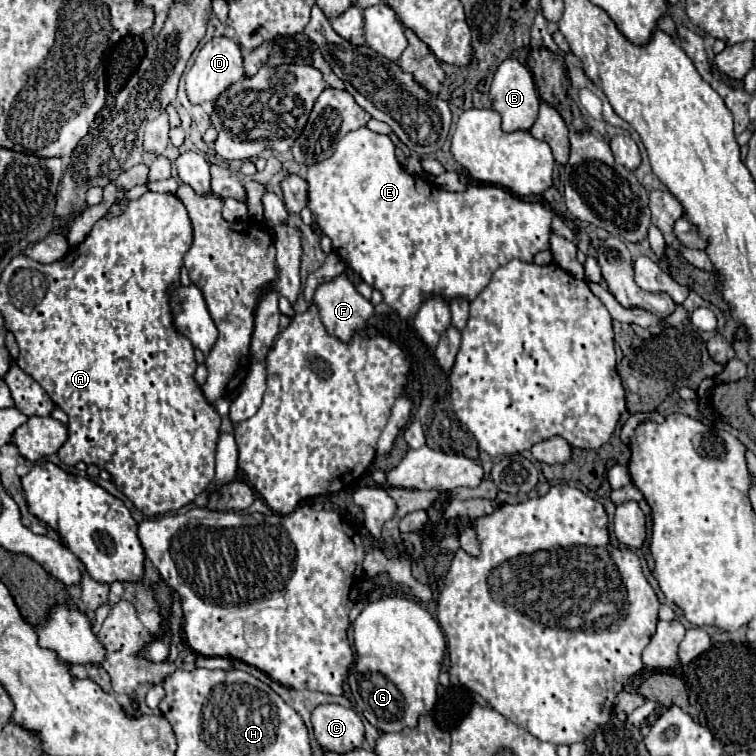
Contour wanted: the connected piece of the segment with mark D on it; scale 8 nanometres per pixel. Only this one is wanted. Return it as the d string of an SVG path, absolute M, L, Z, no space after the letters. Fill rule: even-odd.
M218 36L212 38L210 42L206 42L202 46L202 50L198 52L192 68L186 74L186 92L190 102L194 104L202 104L202 102L212 102L216 100L230 84L238 82L244 78L244 70L242 70L242 50L240 46L226 36Z

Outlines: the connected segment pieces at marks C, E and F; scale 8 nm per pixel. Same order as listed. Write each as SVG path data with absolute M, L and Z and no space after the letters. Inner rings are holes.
M322 704L312 710L316 742L332 752L350 752L364 742L364 724L356 710L340 704Z
M366 126L364 128L358 128L358 130L352 130L350 134L346 134L340 142L338 142L338 148L336 152L320 162L320 164L314 164L308 168L308 176L306 176L306 182L308 182L308 208L314 212L316 216L316 222L320 226L320 230L332 240L332 248L336 250L336 254L354 270L360 274L360 278L370 284L372 288L380 290L382 296L384 296L384 302L390 304L402 318L410 318L416 314L416 310L420 308L420 304L434 296L434 294L440 294L444 296L446 300L452 300L452 298L466 298L468 302L472 302L484 288L486 284L490 282L494 270L498 266L504 266L506 262L514 260L514 258L520 258L524 262L532 262L534 254L540 252L540 250L546 250L550 248L548 244L548 236L550 236L550 222L552 222L552 212L546 210L542 204L538 202L522 202L520 198L516 198L514 194L510 194L508 190L500 188L500 186L468 186L466 192L460 192L460 194L454 194L454 192L446 192L442 188L438 188L436 184L430 184L426 178L422 176L410 176L402 166L400 162L396 160L396 154L394 154L394 142L390 140L390 136L386 134L376 134L372 130L368 130Z
M344 274L318 286L314 306L320 312L326 332L340 342L350 342L354 334L362 332L374 316L374 306L356 292Z

